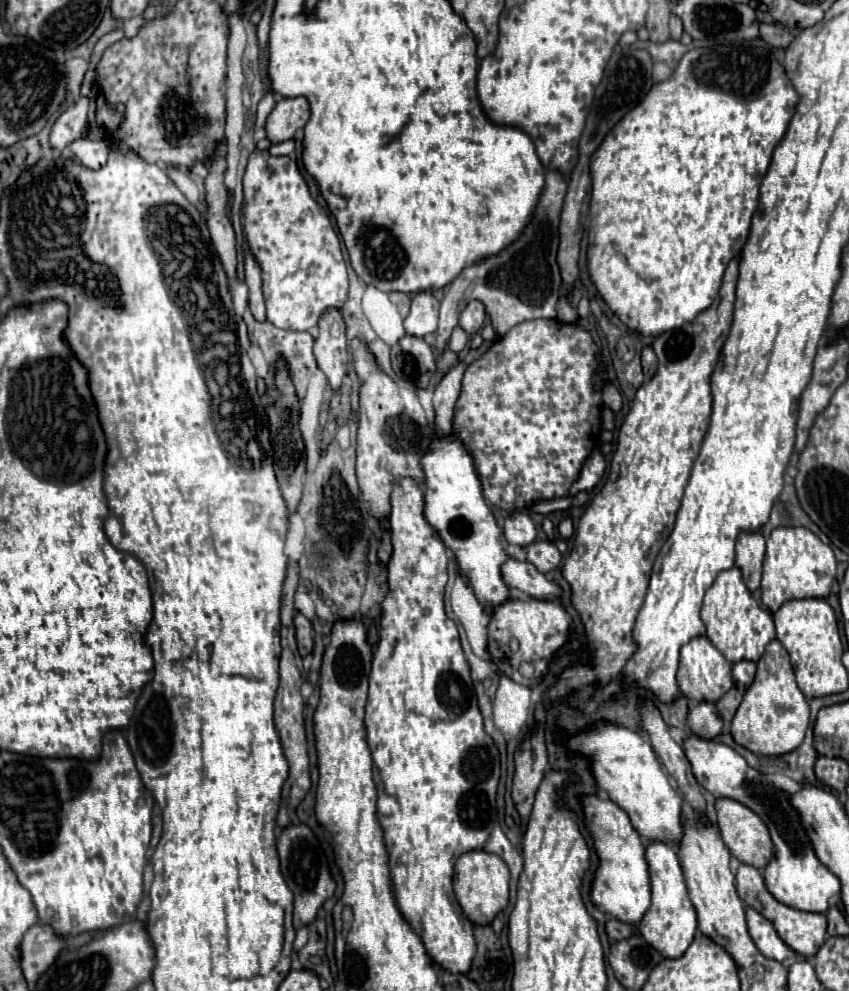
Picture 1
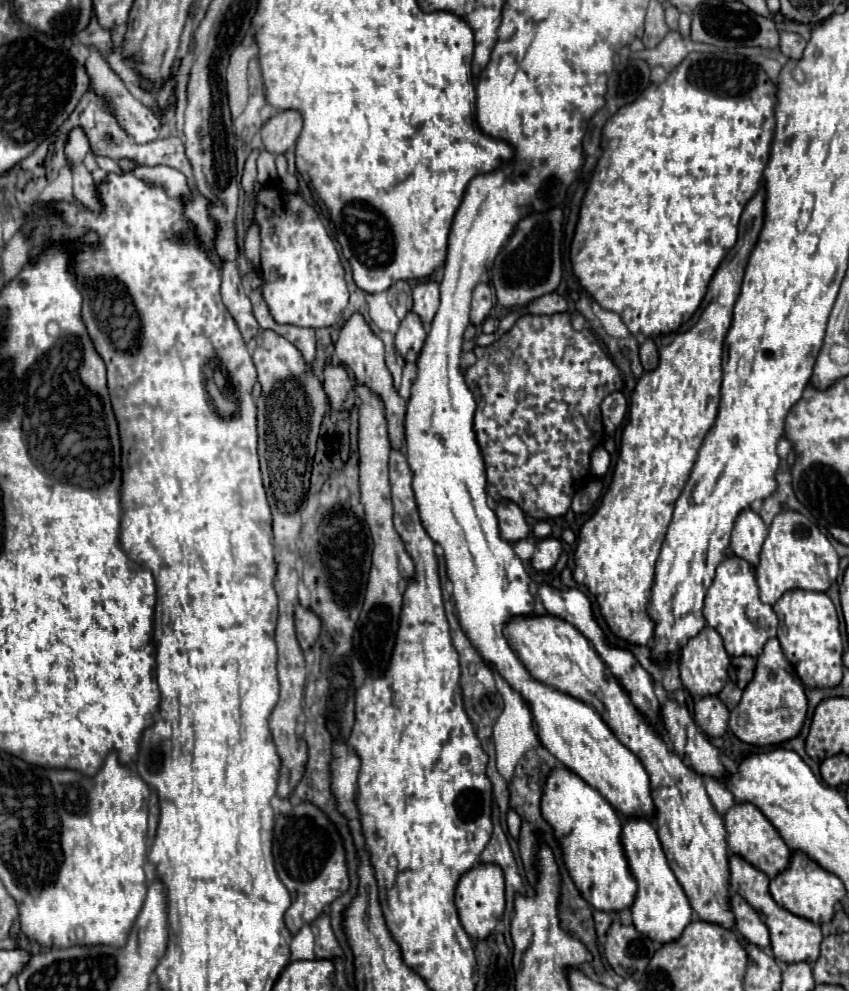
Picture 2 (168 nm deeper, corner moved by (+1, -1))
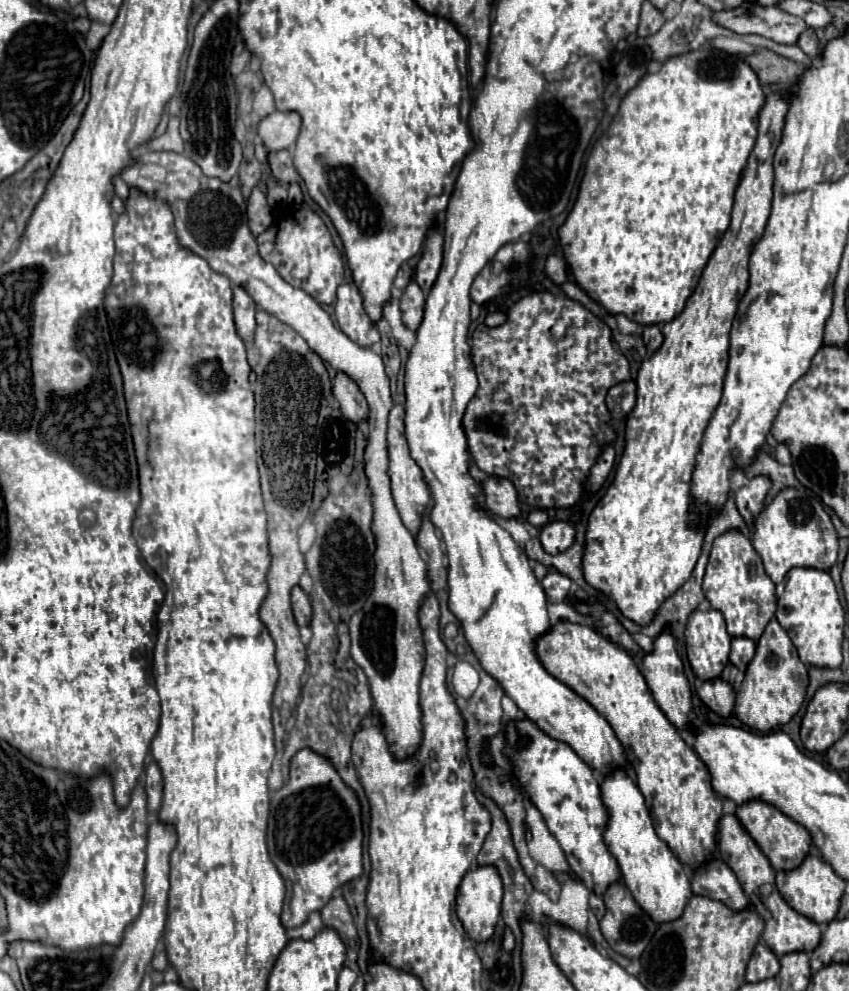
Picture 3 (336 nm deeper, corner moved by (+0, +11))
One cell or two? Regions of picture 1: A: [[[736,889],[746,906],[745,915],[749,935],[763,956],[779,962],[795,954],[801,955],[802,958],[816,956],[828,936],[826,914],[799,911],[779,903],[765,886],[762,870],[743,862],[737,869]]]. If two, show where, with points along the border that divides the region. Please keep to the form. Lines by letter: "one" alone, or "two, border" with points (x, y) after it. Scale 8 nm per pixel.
A: two, border (746, 906), (752, 906), (760, 912), (772, 925), (776, 934), (795, 953)

